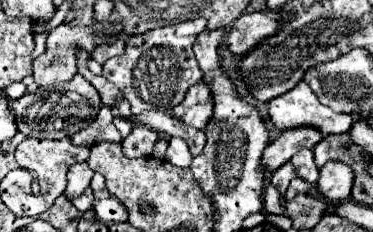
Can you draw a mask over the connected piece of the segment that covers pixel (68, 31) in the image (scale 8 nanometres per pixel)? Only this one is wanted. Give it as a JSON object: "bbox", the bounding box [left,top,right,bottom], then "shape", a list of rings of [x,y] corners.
{"bbox":[33,26,101,86],"shape":[[[59,26],[47,36],[47,50],[33,62],[33,76],[39,86],[51,86],[55,82],[71,80],[77,74],[77,62],[73,48],[83,46],[89,54],[93,46],[101,42],[95,38],[93,28]]]}

